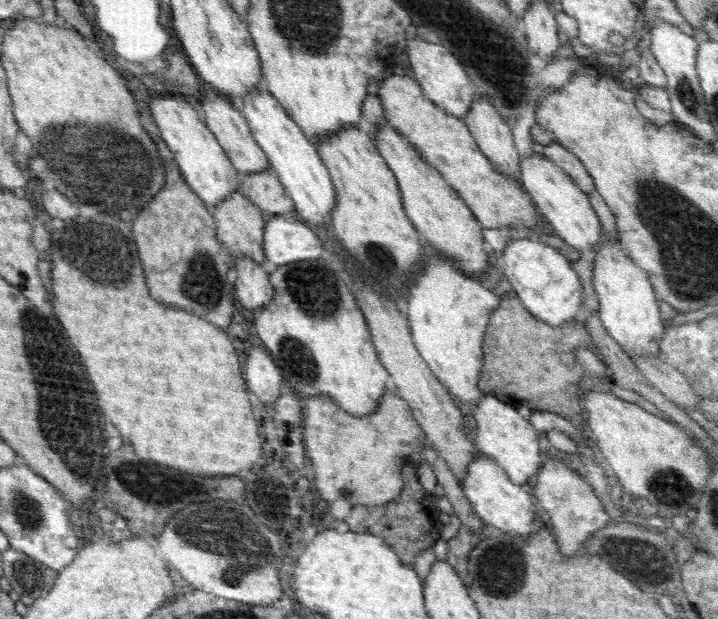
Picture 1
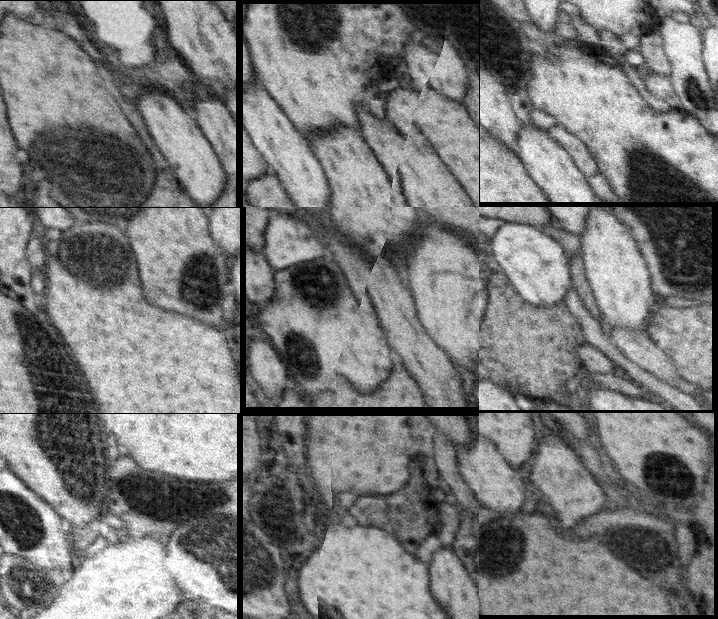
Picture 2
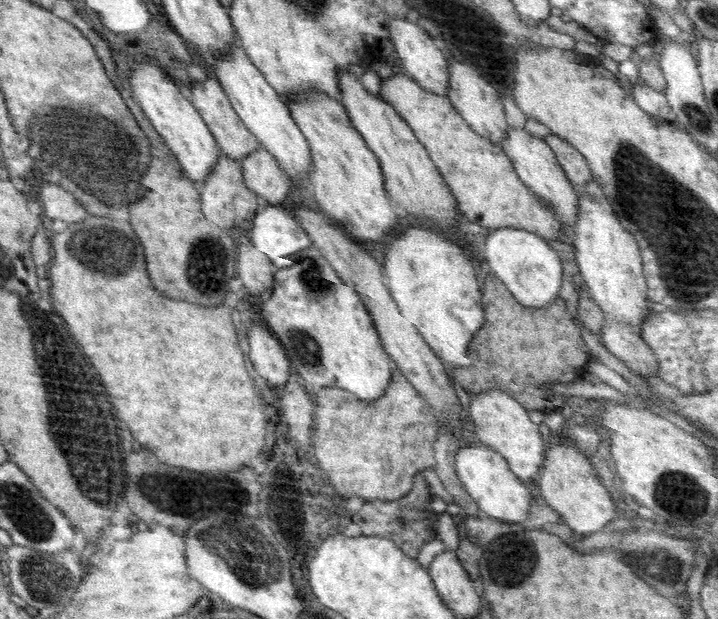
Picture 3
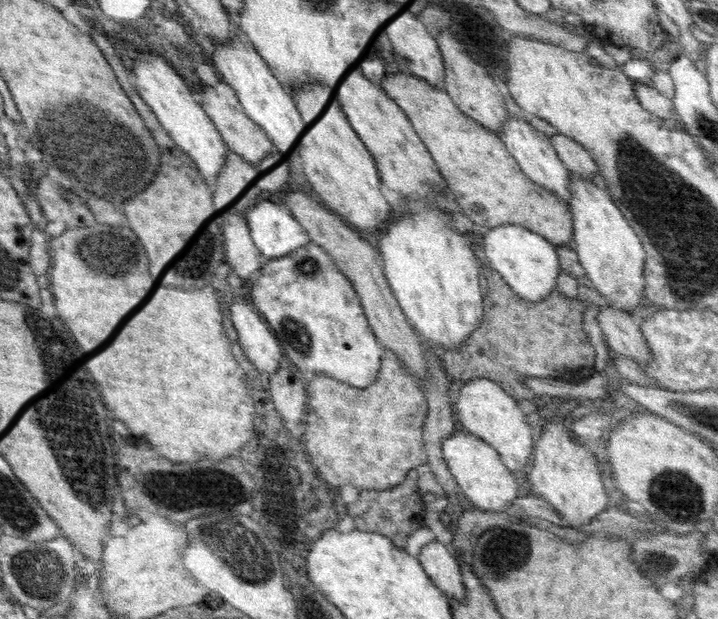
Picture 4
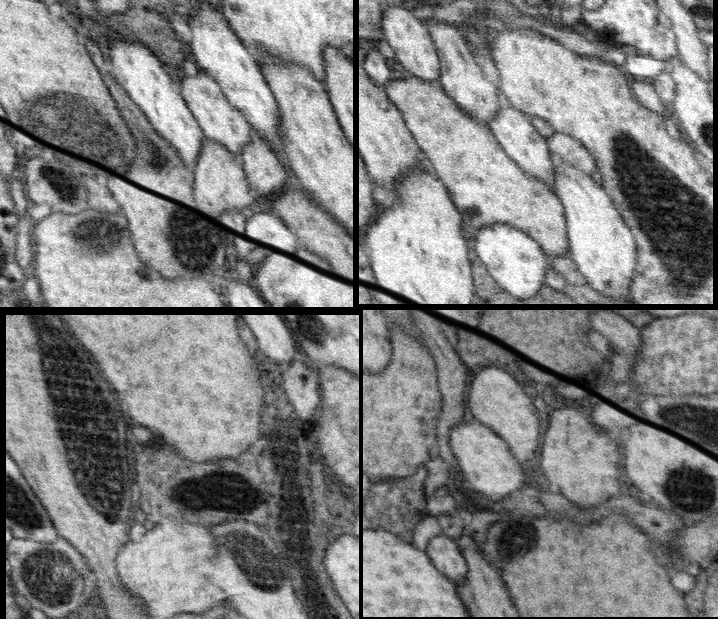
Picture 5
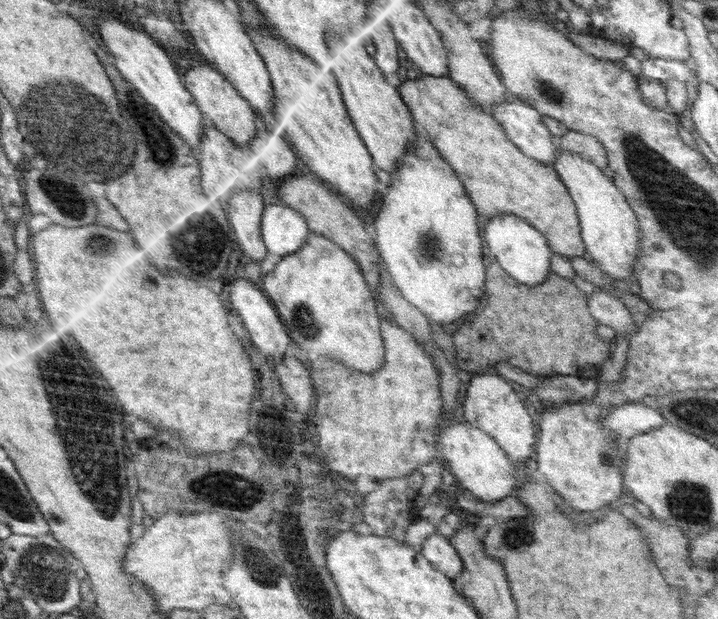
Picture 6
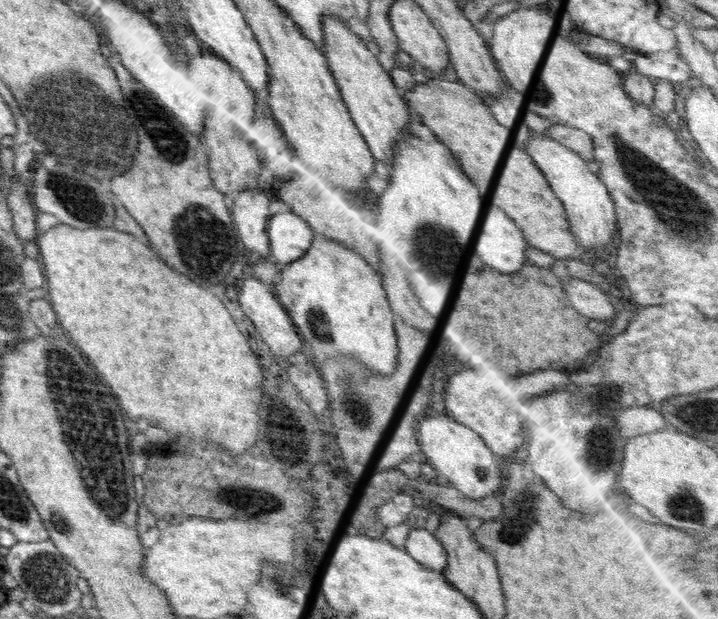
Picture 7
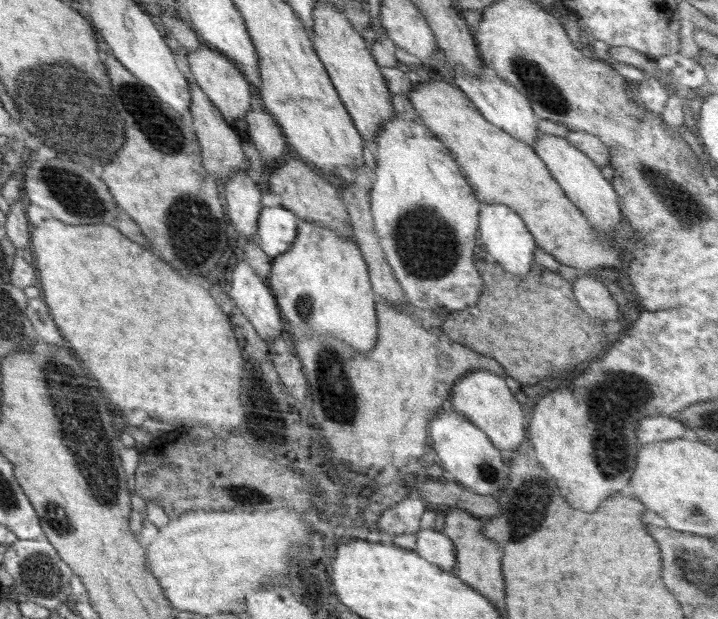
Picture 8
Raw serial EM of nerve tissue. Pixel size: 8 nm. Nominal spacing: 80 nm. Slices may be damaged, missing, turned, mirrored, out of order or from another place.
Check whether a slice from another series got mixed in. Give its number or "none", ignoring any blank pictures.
none

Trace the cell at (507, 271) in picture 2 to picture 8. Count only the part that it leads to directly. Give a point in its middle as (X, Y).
(501, 230)

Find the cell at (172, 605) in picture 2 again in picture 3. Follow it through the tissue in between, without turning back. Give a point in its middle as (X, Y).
(143, 581)

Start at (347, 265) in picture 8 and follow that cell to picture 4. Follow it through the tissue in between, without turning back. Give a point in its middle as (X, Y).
(310, 305)

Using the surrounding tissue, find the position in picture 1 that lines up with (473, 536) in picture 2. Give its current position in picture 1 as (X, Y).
(468, 542)

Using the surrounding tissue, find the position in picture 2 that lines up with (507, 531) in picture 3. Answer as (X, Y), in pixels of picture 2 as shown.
(498, 514)

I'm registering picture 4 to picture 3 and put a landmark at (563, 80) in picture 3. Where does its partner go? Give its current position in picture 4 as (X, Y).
(566, 80)

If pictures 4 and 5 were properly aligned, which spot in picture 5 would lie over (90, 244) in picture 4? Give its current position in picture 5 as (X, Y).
(77, 227)

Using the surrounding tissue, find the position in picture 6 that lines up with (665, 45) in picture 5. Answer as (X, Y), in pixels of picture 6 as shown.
(674, 47)

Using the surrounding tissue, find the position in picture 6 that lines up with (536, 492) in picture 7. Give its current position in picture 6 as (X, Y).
(544, 489)

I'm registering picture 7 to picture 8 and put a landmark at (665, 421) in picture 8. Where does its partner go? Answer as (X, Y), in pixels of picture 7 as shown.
(658, 417)

